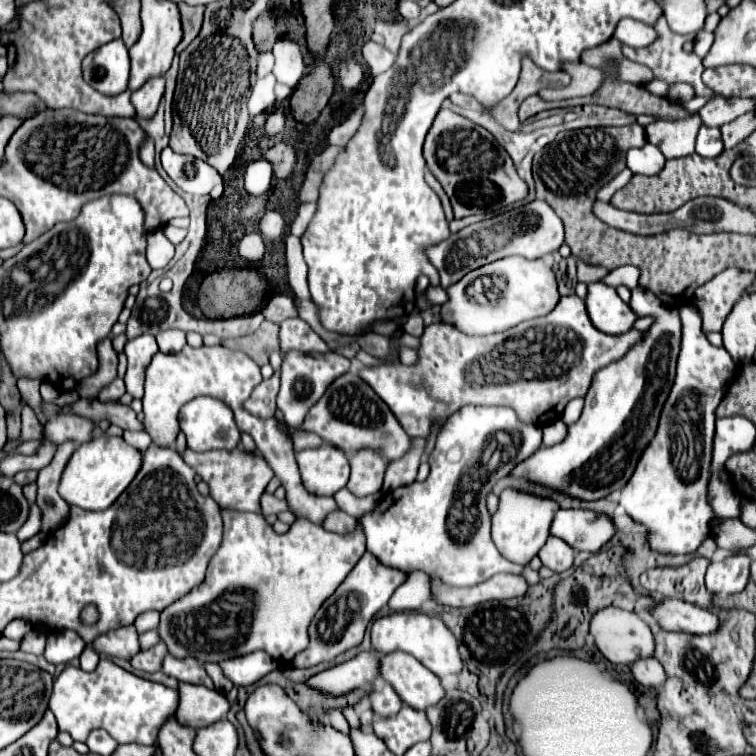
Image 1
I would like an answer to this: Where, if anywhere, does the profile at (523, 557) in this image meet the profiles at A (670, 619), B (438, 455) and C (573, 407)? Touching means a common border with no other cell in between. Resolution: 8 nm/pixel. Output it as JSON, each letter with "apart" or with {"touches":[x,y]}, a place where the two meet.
{"A":"apart","B":{"touches":[497,546]},"C":"apart"}

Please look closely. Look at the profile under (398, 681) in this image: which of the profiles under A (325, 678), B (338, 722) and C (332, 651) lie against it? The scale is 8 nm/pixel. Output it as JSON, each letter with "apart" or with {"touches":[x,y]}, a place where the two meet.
{"A":{"touches":[379,667]},"B":"apart","C":"apart"}

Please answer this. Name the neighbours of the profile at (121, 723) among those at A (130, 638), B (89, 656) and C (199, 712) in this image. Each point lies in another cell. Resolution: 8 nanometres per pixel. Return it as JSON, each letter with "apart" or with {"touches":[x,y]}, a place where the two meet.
{"A":{"touches":[109,657]},"B":{"touches":[94,669]},"C":{"touches":[178,703]}}

